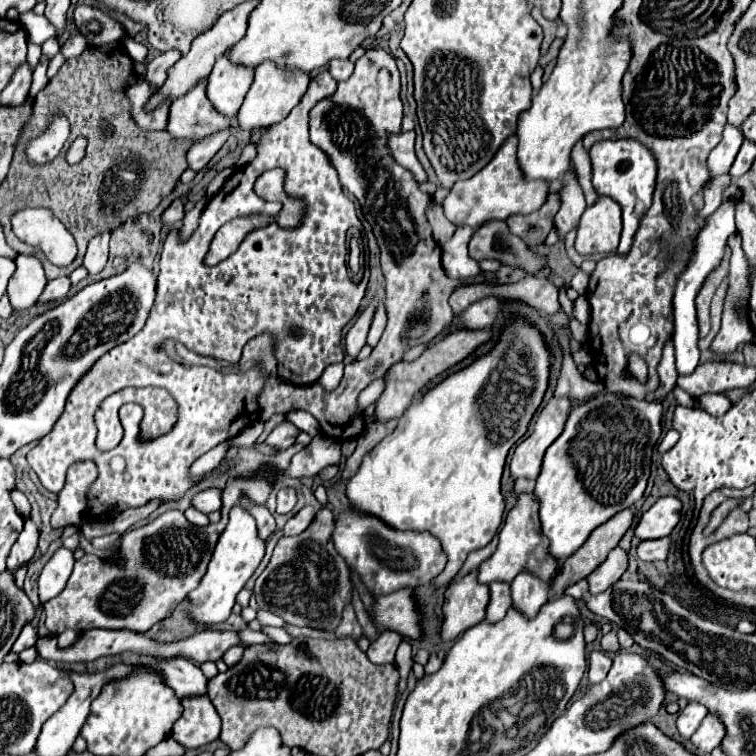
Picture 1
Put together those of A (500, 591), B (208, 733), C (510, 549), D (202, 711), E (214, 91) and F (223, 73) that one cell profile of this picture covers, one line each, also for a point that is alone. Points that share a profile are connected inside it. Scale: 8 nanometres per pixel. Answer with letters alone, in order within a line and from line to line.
A
B D
C
E F

